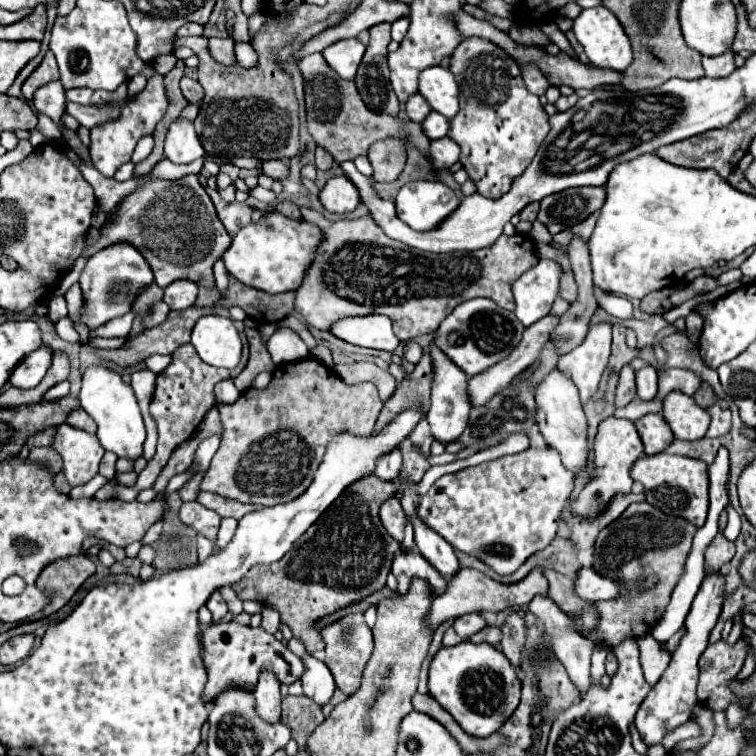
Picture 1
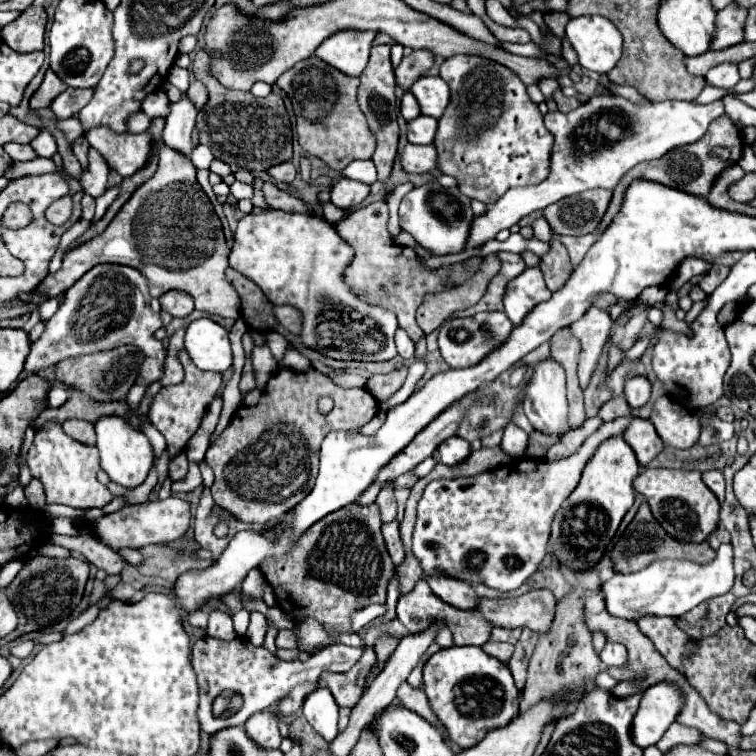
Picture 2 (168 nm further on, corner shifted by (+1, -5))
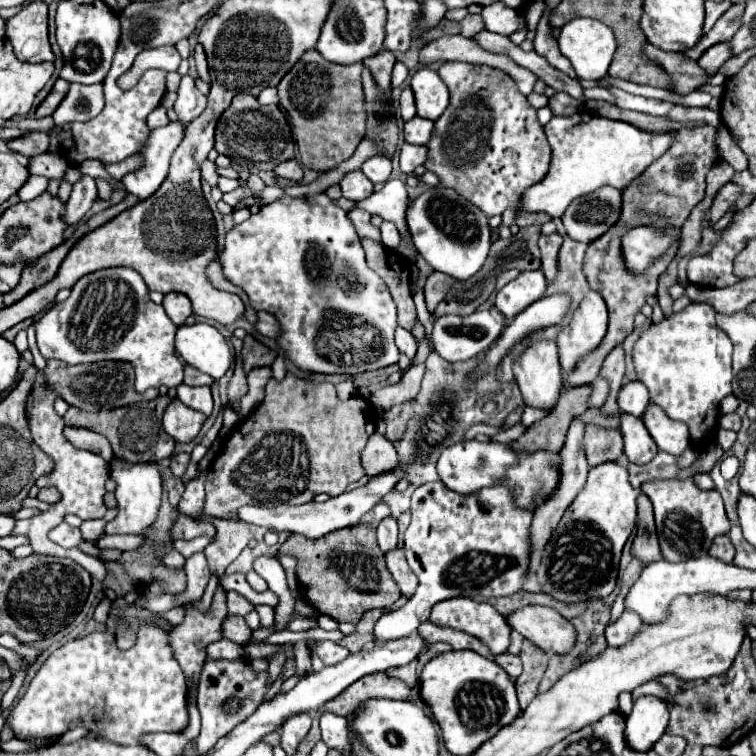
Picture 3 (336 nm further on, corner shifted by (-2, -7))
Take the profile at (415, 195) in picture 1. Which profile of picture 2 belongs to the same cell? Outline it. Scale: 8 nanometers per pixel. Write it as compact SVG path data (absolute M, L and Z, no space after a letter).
M437 181L415 187L411 193L407 193L399 207L399 225L403 231L411 233L413 239L429 249L433 255L449 255L459 253L465 247L469 225L473 219L473 211L469 205L469 197L459 193L457 187L445 189Z

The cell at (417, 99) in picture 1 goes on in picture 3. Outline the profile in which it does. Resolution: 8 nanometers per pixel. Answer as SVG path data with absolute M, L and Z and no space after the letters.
M406 87L400 95L400 115L404 121L410 121L416 115L416 103L414 103L414 93L410 87Z

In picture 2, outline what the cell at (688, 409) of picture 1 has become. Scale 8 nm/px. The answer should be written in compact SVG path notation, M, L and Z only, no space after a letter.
M661 397L655 401L649 419L663 443L675 449L693 447L701 435L701 423L697 415L693 411L685 411L685 407L669 397Z

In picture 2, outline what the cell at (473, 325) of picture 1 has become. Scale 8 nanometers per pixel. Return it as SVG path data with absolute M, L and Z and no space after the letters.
M475 313L473 317L465 319L449 319L441 325L439 331L439 351L451 369L465 369L477 365L481 359L485 359L485 355L501 347L501 343L509 339L511 331L513 323L509 323L505 313Z

